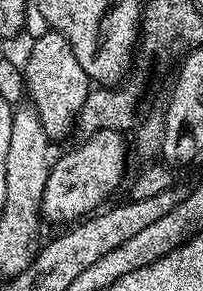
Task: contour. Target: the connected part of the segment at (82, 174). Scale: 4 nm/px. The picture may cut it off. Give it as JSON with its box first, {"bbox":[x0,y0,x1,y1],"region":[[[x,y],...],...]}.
{"bbox":[41,130,128,224],"region":[[[101,130],[89,135],[83,146],[67,152],[63,158],[55,157],[50,167],[48,184],[44,184],[41,217],[50,222],[74,224],[95,213],[102,201],[118,186],[118,161],[126,154],[128,142],[117,130]]]}

